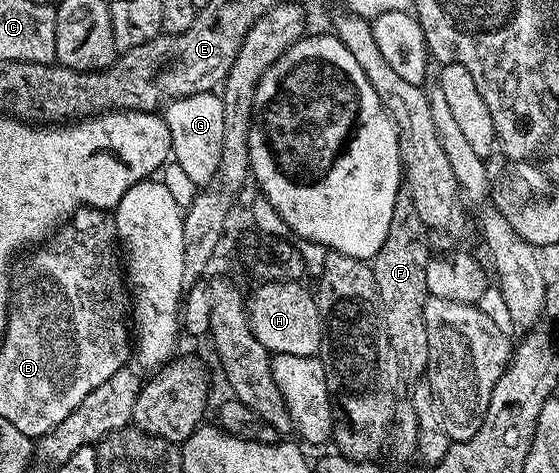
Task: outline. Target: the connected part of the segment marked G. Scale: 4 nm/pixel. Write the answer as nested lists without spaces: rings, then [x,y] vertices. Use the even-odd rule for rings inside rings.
[[[218,92],[198,93],[168,101],[162,110],[163,122],[169,127],[174,164],[180,165],[197,187],[207,186],[221,162],[224,138],[223,99]]]

